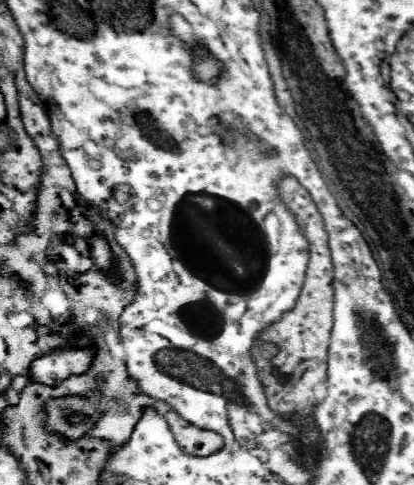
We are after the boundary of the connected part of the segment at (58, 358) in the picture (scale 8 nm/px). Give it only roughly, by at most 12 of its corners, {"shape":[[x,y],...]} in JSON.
{"shape":[[55,350],[31,364],[31,380],[55,386],[83,374],[91,350]]}

